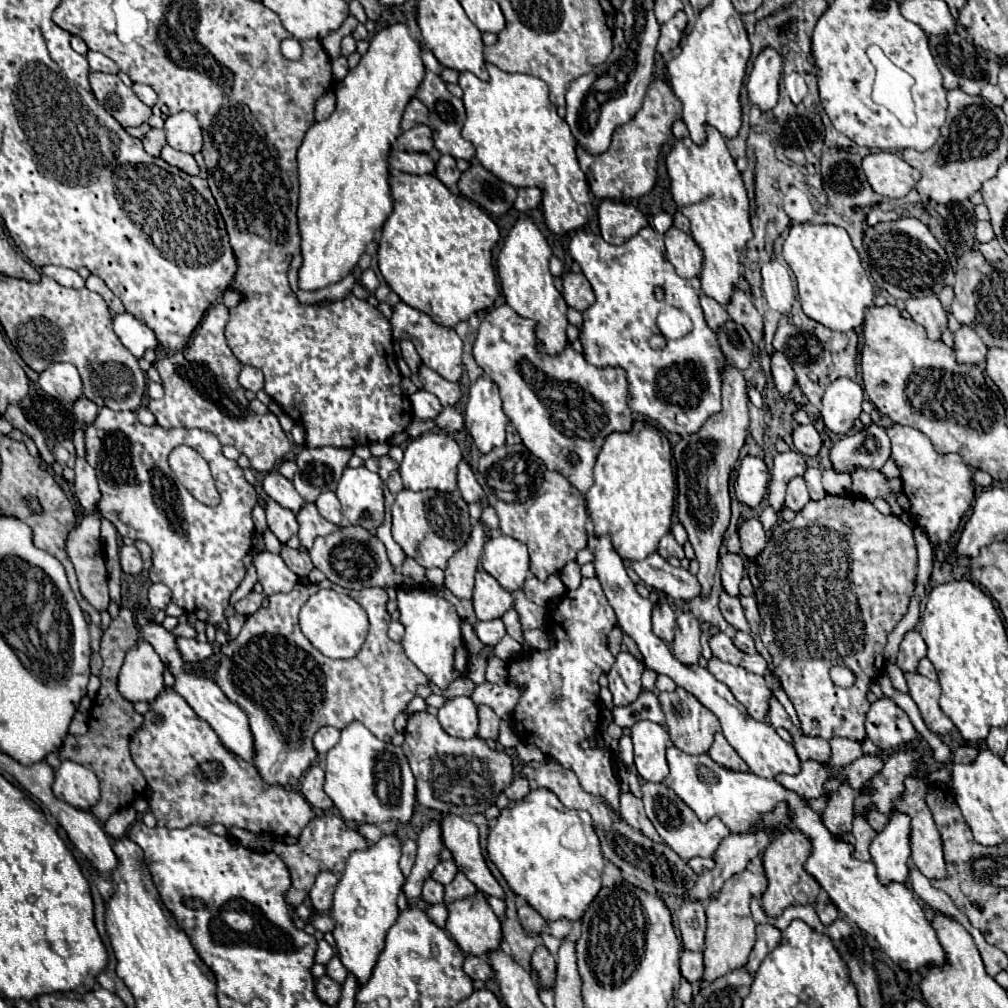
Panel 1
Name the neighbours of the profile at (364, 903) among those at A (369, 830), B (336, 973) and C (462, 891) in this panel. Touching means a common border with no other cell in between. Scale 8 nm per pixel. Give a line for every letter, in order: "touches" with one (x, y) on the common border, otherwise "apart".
A: touches (376, 841)
B: touches (342, 964)
C: apart

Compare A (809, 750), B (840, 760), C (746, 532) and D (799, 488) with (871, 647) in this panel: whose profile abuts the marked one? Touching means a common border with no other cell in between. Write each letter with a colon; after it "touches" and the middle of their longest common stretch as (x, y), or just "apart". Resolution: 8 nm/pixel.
A: touches (815, 736)
B: touches (846, 738)
C: touches (763, 548)
D: touches (803, 506)

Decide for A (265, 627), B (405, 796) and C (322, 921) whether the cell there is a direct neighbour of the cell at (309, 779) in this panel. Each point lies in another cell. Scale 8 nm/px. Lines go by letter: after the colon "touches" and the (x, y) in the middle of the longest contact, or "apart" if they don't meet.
A: touches (304, 771)
B: touches (325, 791)
C: apart

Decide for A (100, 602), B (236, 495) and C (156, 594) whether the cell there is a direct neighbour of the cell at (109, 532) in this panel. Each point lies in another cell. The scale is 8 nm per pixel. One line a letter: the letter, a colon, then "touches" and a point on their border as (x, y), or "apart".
A: touches (106, 574)
B: touches (113, 525)
C: apart

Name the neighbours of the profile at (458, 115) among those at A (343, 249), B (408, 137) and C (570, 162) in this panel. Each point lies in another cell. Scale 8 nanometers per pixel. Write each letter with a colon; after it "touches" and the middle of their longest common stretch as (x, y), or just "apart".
A: touches (420, 83)
B: touches (432, 137)
C: touches (463, 126)

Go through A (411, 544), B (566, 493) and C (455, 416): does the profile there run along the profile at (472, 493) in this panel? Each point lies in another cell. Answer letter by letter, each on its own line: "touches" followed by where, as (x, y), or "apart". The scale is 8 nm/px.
A: touches (462, 497)
B: touches (479, 484)
C: apart

